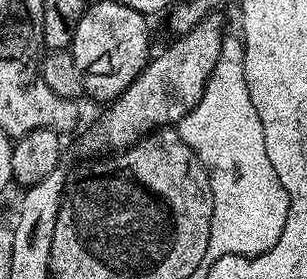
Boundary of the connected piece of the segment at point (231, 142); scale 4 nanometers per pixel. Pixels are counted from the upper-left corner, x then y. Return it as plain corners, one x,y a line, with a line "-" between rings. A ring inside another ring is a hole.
225,36
218,63
204,88
202,99
178,123
178,132
189,147
198,155
208,171
212,192
212,218
210,239
206,247
205,262
211,263
219,257
256,257
270,251
284,230
288,218
288,192
278,179
270,158
266,156
266,143
262,139
262,119
250,103
250,91
246,87
244,74
244,42
239,36

